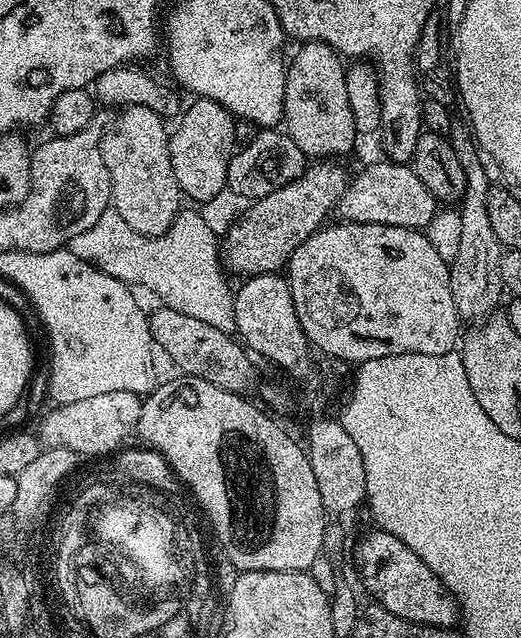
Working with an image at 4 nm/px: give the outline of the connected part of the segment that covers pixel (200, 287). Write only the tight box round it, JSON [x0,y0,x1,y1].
[66,205,235,331]

